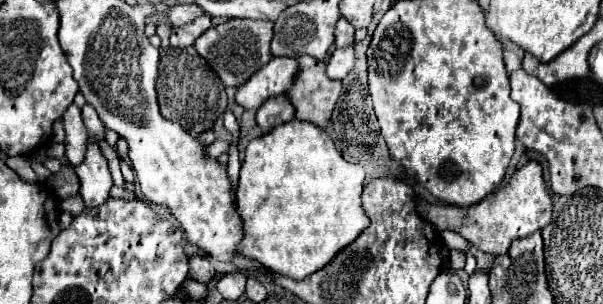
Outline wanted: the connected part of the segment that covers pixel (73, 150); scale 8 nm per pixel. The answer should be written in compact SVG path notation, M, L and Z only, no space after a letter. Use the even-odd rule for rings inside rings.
M72 104L64 114L64 130L66 130L66 158L72 166L78 166L86 154L88 130L84 128L80 108L76 104Z

